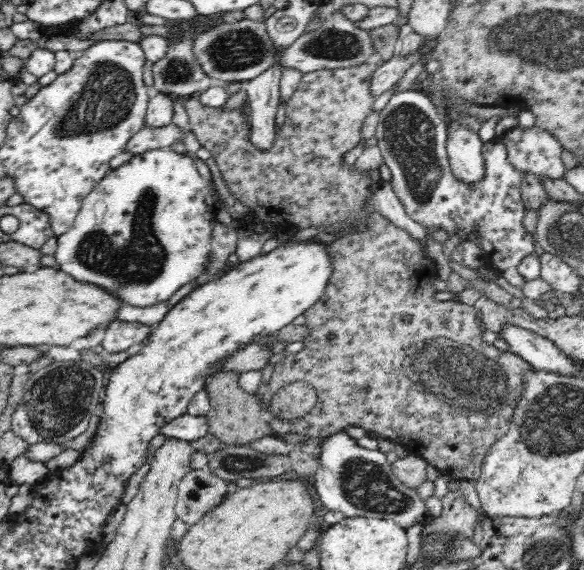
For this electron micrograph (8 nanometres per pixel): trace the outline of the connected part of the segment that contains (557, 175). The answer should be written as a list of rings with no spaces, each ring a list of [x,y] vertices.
[[[518,125],[511,130],[510,132],[506,133],[503,137],[501,138],[496,138],[496,139],[501,139],[501,141],[504,143],[504,146],[506,147],[507,150],[507,161],[514,167],[514,170],[520,172],[522,174],[522,184],[520,184],[520,193],[522,193],[522,203],[524,203],[524,209],[525,211],[534,211],[538,214],[538,212],[550,201],[552,200],[551,197],[548,195],[548,192],[545,190],[545,181],[562,181],[564,179],[564,176],[566,175],[566,168],[564,167],[564,164],[562,163],[562,160],[560,159],[560,153],[563,150],[563,146],[560,144],[560,141],[558,139],[554,138],[552,134],[548,133],[548,131],[544,129],[540,129],[540,127],[534,125],[531,128],[526,128],[522,129]]]

